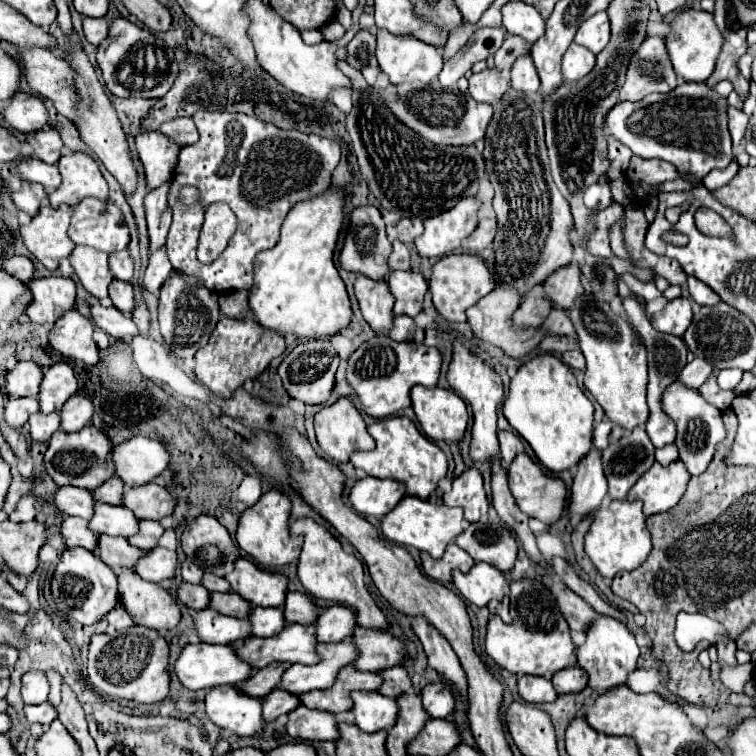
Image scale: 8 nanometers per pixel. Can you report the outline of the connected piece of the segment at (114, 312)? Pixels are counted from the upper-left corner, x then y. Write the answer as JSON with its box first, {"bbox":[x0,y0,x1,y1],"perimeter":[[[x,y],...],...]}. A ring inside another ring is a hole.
{"bbox":[91,304,139,340],"perimeter":[[[93,304],[93,306],[91,306],[91,314],[93,314],[95,324],[97,324],[103,332],[111,334],[113,338],[131,340],[133,336],[139,336],[137,324],[135,324],[129,316],[121,314],[115,306],[105,308],[105,306],[101,306],[101,304]]]}

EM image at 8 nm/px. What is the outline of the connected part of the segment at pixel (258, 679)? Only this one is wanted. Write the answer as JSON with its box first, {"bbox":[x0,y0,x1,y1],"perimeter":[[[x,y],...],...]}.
{"bbox":[239,664,289,698],"perimeter":[[[269,664],[261,670],[255,670],[253,676],[239,684],[239,688],[255,698],[265,698],[269,692],[273,692],[281,684],[281,676],[289,668],[289,664]]]}

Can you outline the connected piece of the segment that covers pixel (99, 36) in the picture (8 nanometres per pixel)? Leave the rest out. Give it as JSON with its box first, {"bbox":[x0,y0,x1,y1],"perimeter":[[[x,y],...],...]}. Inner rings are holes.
{"bbox":[83,18,109,46],"perimeter":[[[85,18],[83,32],[91,44],[99,46],[105,40],[105,36],[109,34],[109,20],[107,18]]]}

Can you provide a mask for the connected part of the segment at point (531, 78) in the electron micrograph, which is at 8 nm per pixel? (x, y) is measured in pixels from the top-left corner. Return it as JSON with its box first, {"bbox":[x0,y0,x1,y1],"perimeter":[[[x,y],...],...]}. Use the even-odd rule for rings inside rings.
{"bbox":[511,56,539,94],"perimeter":[[[521,56],[521,60],[517,60],[511,68],[511,86],[515,90],[527,92],[527,94],[535,94],[539,92],[539,76],[537,70],[533,68],[533,58],[529,56]]]}

